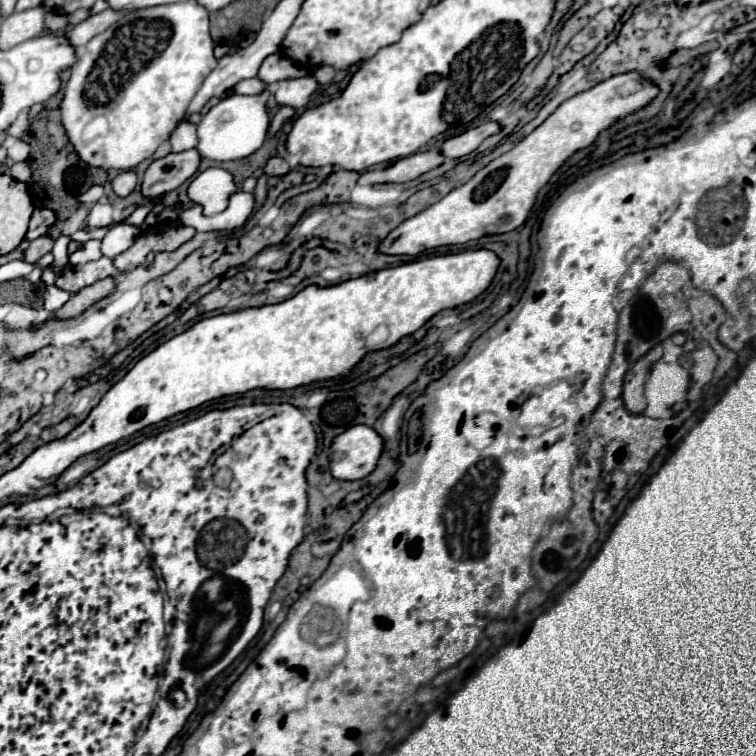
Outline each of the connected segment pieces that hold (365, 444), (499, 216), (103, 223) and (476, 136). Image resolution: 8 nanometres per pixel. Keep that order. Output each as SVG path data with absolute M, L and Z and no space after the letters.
M351 426L335 436L329 448L329 470L337 480L361 480L373 472L383 438L369 426Z
M627 72L611 76L609 80L565 100L541 126L517 142L509 152L481 168L469 182L451 190L413 218L401 222L399 230L395 228L385 240L381 240L377 252L415 256L429 248L465 244L469 240L479 240L481 236L505 234L519 228L529 216L537 192L573 152L589 146L599 132L609 128L615 120L649 104L657 92L659 88L643 80L637 72Z
M107 202L93 204L89 212L89 228L107 228L113 224L113 208Z
M485 122L485 124L477 126L477 128L471 128L467 132L459 134L459 136L453 136L453 138L445 140L439 152L445 158L461 158L465 154L471 154L485 138L489 138L489 136L493 136L497 132L499 132L499 124Z

